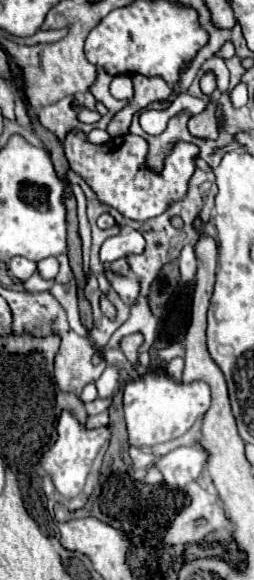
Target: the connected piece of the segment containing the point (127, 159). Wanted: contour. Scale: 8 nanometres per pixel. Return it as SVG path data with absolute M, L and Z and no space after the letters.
M70 130L64 138L64 150L70 170L80 174L100 204L116 208L124 218L148 220L166 212L172 204L184 200L188 192L188 182L194 174L194 162L198 156L198 146L192 142L178 140L172 144L170 154L164 158L160 172L146 166L148 142L136 134L124 134L112 138L106 144L92 144L82 130Z

